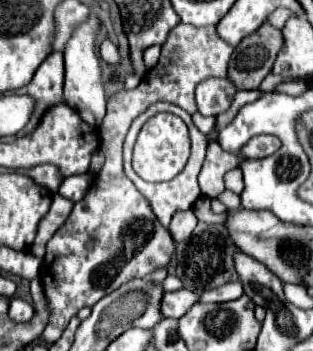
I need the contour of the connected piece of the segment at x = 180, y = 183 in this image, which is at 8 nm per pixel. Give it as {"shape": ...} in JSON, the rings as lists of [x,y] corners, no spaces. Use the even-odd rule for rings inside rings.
{"shape":[[[160,101],[160,103],[154,103],[154,105],[150,105],[142,115],[138,115],[136,119],[134,119],[134,123],[132,123],[132,127],[130,127],[130,133],[128,133],[128,137],[126,137],[126,147],[124,147],[124,169],[126,169],[126,175],[136,183],[136,189],[146,197],[146,201],[150,203],[150,209],[152,209],[152,213],[156,215],[156,219],[164,225],[164,227],[168,227],[170,225],[170,221],[172,221],[172,217],[174,217],[174,213],[178,213],[178,211],[188,211],[188,209],[192,209],[192,205],[196,203],[196,199],[200,197],[200,187],[198,187],[198,173],[200,173],[200,169],[202,169],[202,163],[204,163],[204,155],[206,155],[206,135],[202,135],[196,127],[194,127],[194,123],[192,123],[192,119],[190,119],[190,115],[184,111],[184,109],[180,109],[178,105],[172,105],[172,103],[164,103],[164,101]],[[160,111],[168,111],[168,113],[176,113],[178,117],[182,117],[182,121],[188,125],[188,129],[190,129],[190,139],[192,139],[192,153],[190,153],[190,159],[188,159],[188,165],[182,169],[182,173],[178,173],[172,181],[164,181],[164,183],[148,183],[148,181],[144,181],[144,179],[140,179],[138,177],[138,173],[132,169],[132,149],[134,149],[134,143],[136,143],[136,137],[138,137],[138,131],[140,131],[140,123],[146,123],[146,119],[148,117],[152,117],[152,115],[156,115],[156,113],[160,113]]]}

